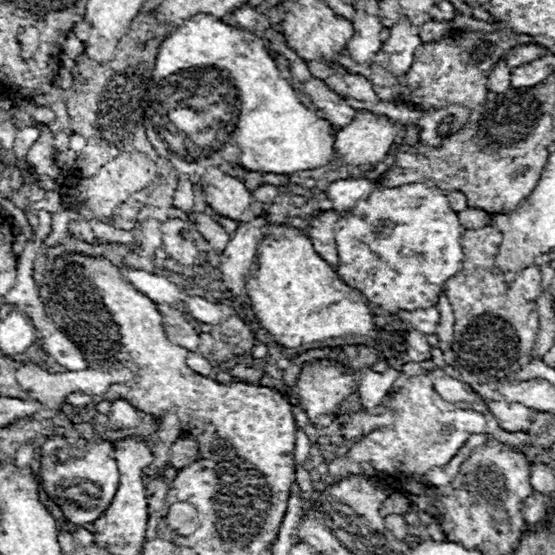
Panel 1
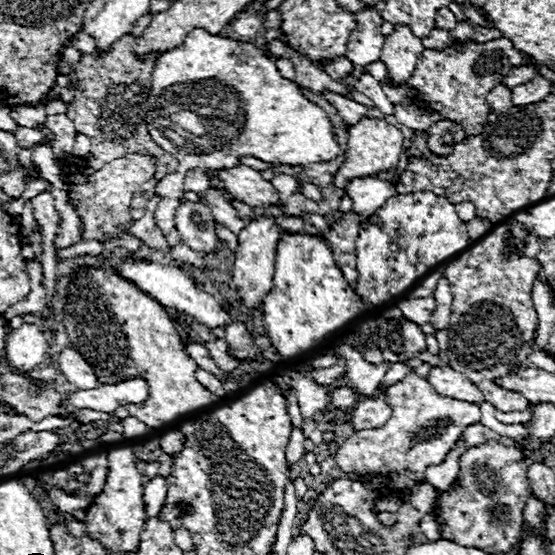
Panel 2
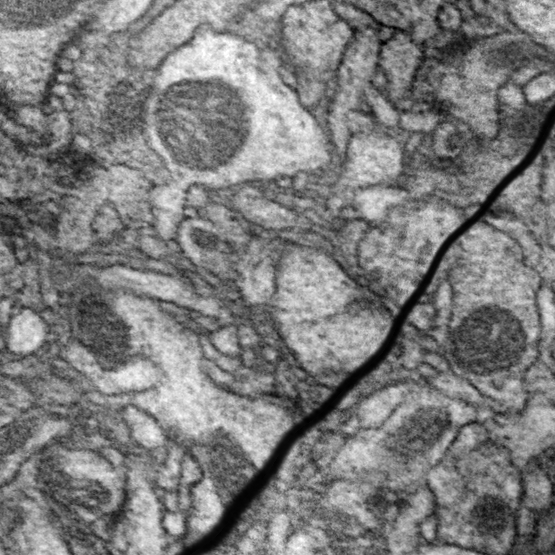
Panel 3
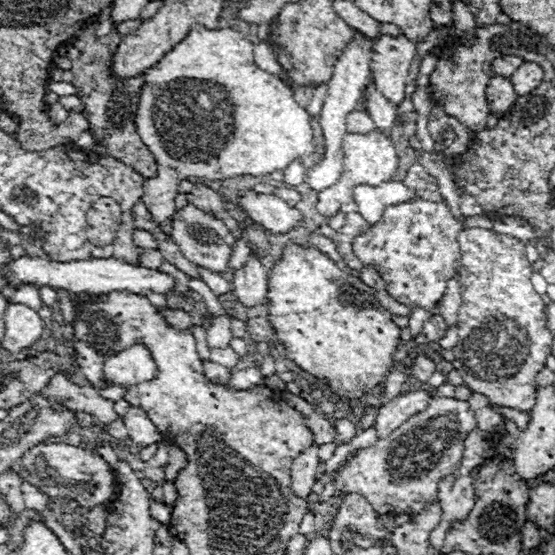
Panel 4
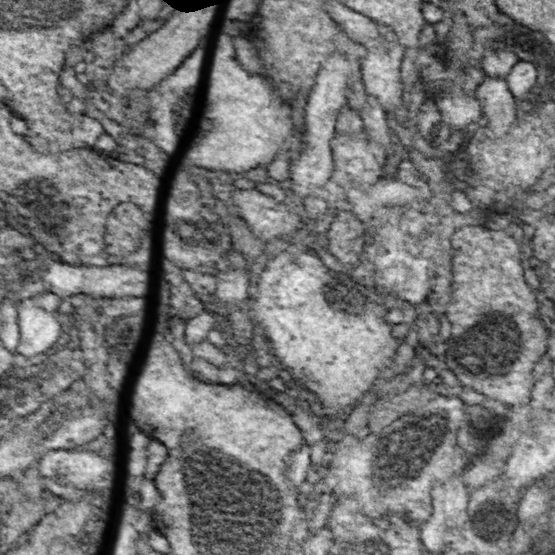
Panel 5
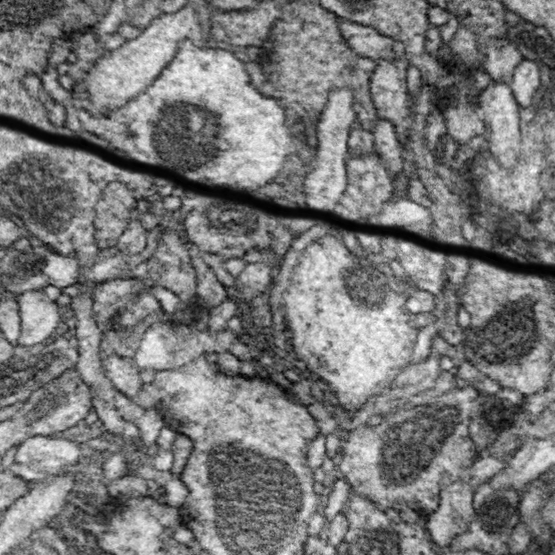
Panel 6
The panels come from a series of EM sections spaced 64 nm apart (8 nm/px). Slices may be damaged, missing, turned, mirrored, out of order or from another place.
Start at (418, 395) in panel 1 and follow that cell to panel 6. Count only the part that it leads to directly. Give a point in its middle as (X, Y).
(403, 465)

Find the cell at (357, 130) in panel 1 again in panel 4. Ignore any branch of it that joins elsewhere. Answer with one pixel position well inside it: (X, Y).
(369, 159)

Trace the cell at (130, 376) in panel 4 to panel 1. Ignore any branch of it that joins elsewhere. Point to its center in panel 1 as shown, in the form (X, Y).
(51, 389)

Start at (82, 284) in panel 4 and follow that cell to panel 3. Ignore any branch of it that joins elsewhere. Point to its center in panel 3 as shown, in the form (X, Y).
(160, 287)

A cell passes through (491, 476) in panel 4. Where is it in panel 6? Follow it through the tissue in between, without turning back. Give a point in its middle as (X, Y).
(496, 513)

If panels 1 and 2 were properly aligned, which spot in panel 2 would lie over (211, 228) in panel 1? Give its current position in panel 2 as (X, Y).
(224, 211)

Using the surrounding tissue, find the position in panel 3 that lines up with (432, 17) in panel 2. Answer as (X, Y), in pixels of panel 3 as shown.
(436, 16)

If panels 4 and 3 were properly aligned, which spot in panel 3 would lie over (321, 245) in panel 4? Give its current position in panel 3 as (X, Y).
(330, 253)

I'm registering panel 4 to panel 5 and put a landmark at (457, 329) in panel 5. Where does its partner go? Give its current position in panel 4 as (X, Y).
(465, 331)

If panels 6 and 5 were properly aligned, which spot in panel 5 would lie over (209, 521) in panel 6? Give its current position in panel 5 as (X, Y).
(183, 529)

